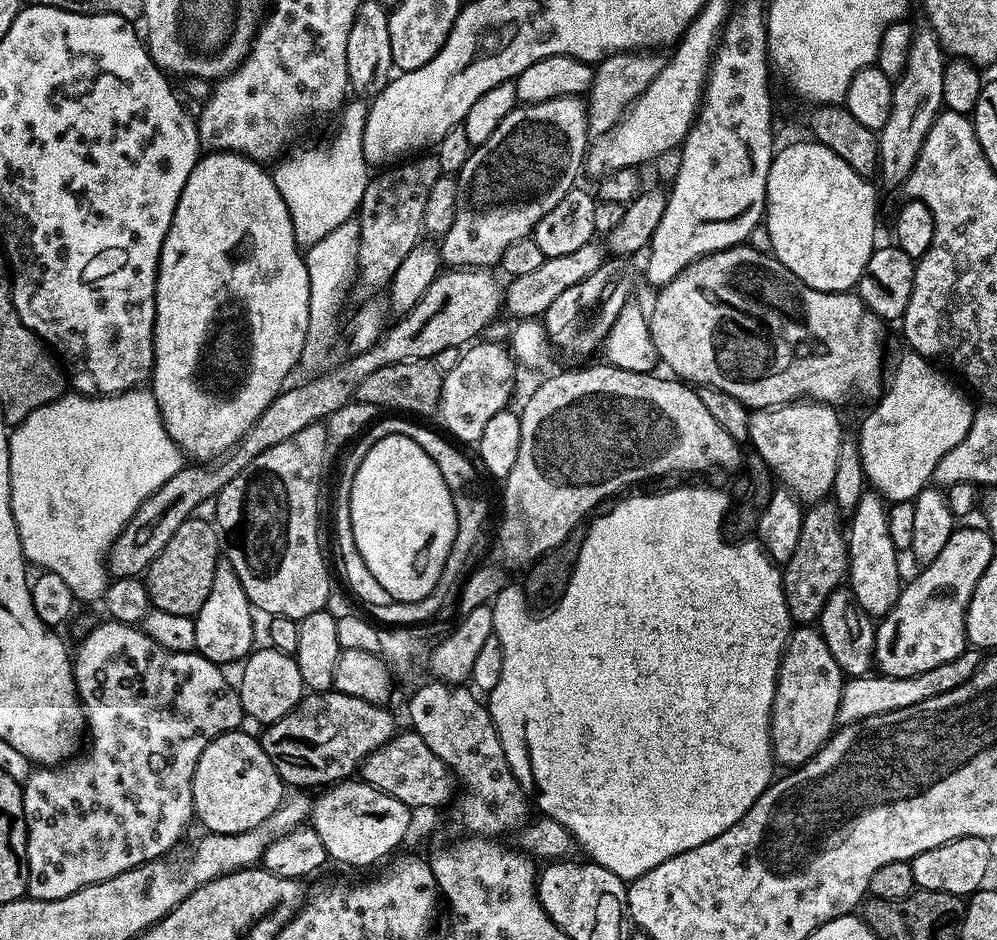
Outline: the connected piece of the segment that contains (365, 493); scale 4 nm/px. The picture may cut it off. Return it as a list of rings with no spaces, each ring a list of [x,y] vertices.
[[[388,432],[381,440],[373,442],[370,450],[366,450],[356,465],[350,491],[350,525],[353,526],[358,554],[393,601],[413,604],[434,590],[442,574],[442,566],[446,566],[450,546],[454,546],[456,511],[450,490],[442,478],[442,470],[438,470],[434,458],[430,458],[430,454],[426,454],[426,450],[422,450],[414,438]]]

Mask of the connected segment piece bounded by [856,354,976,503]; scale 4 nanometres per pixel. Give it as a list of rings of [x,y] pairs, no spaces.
[[[907,354],[897,362],[900,372],[912,372],[912,388],[888,389],[877,399],[872,412],[863,420],[857,431],[860,461],[867,483],[884,499],[891,503],[914,500],[922,489],[929,485],[936,464],[948,450],[954,449],[973,424],[976,413],[967,396],[956,389],[946,377],[940,376],[941,369],[933,366],[924,357]]]

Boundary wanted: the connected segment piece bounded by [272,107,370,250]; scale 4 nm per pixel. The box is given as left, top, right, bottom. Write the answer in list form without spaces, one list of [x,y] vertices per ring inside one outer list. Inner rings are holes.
[[[363,107],[347,108],[343,109],[340,129],[333,134],[329,144],[300,148],[293,156],[285,155],[272,172],[272,181],[278,186],[278,194],[282,194],[282,202],[286,202],[286,210],[290,212],[294,238],[304,250],[322,242],[326,234],[353,219],[359,213],[360,203],[366,194],[370,179],[370,168],[364,163],[362,154],[366,112]]]

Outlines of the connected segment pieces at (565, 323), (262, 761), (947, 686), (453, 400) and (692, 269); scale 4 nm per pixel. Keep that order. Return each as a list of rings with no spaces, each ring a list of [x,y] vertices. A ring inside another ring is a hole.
[[[608,258],[603,264],[582,282],[570,286],[570,290],[558,294],[548,311],[542,317],[544,331],[548,334],[548,342],[557,353],[565,352],[568,356],[588,356],[596,347],[603,345],[608,338],[608,331],[614,326],[618,314],[629,303],[632,292],[632,268],[624,258]]]
[[[223,732],[202,750],[192,779],[192,811],[209,833],[229,836],[256,828],[286,799],[286,785],[261,741],[240,732]]]
[[[966,650],[958,654],[958,658],[950,658],[950,662],[942,662],[942,666],[934,666],[934,670],[926,670],[926,674],[914,674],[910,678],[869,674],[845,679],[842,702],[838,706],[838,721],[841,725],[853,724],[871,716],[906,710],[906,706],[918,706],[918,702],[938,698],[938,694],[946,694],[970,679],[980,667],[981,659],[979,651]]]
[[[473,343],[464,353],[469,352],[449,372],[443,373],[438,411],[438,419],[448,427],[447,435],[472,445],[482,438],[486,422],[509,407],[512,379],[518,373],[518,365],[505,345],[503,348],[500,344],[480,343]]]
[[[751,243],[737,244],[735,248],[727,248],[721,252],[715,252],[709,256],[703,256],[695,260],[690,266],[686,266],[679,274],[659,289],[656,301],[652,304],[652,312],[647,313],[648,329],[652,335],[652,341],[656,347],[656,354],[661,365],[669,368],[673,377],[679,378],[692,386],[717,388],[726,390],[726,394],[738,398],[749,410],[761,408],[774,408],[777,405],[790,404],[801,398],[811,398],[823,404],[840,406],[840,403],[857,388],[864,396],[879,397],[882,392],[880,383],[884,380],[884,348],[880,345],[880,326],[882,320],[860,300],[855,291],[824,293],[822,290],[811,289],[800,280],[796,280],[794,274],[776,260],[774,255],[759,252]]]

